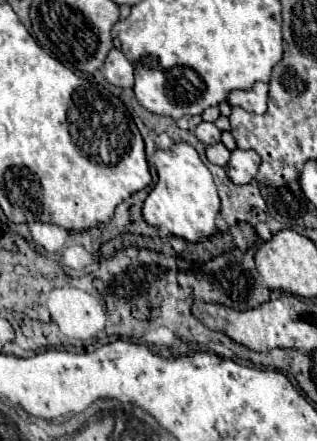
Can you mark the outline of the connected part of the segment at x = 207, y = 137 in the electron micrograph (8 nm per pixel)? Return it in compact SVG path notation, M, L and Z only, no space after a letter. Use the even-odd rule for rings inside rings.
M201 123L195 127L195 137L203 143L203 145L215 145L221 141L221 131L215 127L215 123Z

